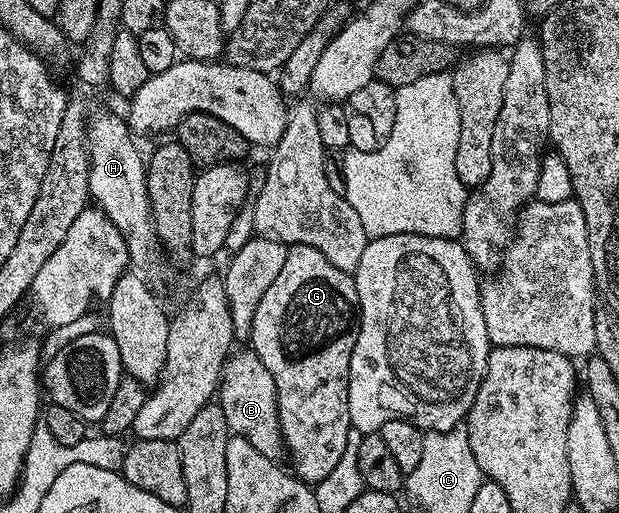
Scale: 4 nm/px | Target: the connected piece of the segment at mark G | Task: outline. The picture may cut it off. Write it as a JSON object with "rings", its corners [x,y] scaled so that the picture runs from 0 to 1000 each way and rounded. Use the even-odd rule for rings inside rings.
{"rings":[[[494,476],[467,483],[464,511],[412,596],[412,620],[402,645],[405,684],[414,690],[438,737],[444,737],[447,805],[459,879],[473,895],[472,918],[491,943],[511,947],[554,893],[554,877],[564,867],[564,715],[567,682],[574,682],[574,659],[580,651],[580,573],[569,536],[540,519],[528,501]]]}

